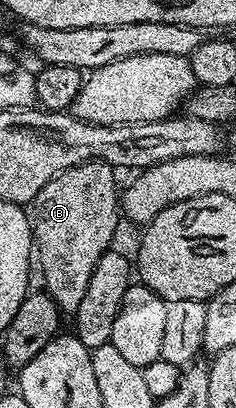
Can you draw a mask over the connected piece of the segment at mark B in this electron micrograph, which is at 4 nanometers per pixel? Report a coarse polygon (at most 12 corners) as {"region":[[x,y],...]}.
{"region":[[115,168],[61,171],[32,201],[36,263],[80,309],[120,220]]}

